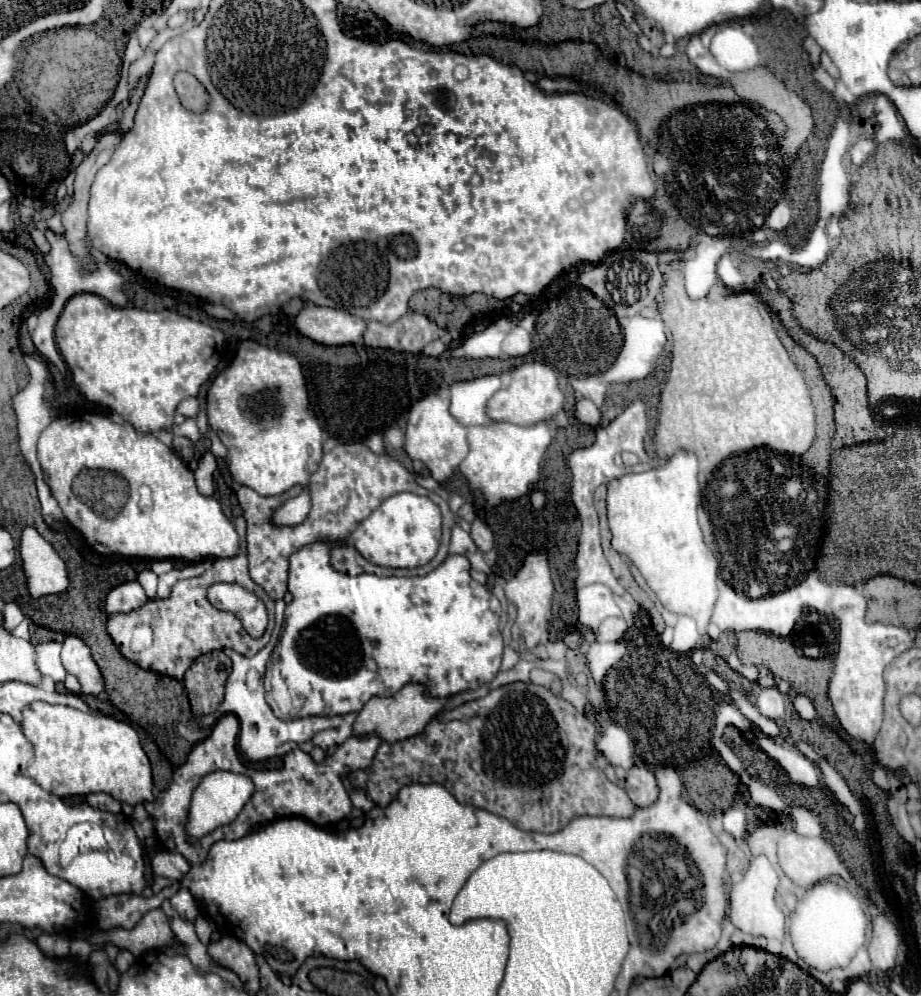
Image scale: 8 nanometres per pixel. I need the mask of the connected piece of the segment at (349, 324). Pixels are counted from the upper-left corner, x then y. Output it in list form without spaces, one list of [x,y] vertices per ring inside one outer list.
[[[307,304],[295,318],[295,328],[325,346],[357,344],[363,338],[367,322],[343,310]]]

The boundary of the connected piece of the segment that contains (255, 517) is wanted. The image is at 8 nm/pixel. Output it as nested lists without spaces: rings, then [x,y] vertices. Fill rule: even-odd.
[[[349,442],[349,444],[339,444],[331,452],[327,452],[319,464],[319,470],[309,478],[309,494],[311,494],[311,510],[307,518],[297,524],[297,526],[275,526],[271,524],[273,512],[287,502],[289,498],[297,496],[303,492],[301,486],[293,486],[291,490],[283,492],[281,496],[259,496],[255,490],[241,486],[237,492],[239,504],[243,508],[243,516],[247,520],[247,554],[249,554],[249,572],[251,578],[267,592],[271,600],[281,600],[285,594],[287,586],[287,574],[289,574],[289,556],[297,552],[303,546],[309,546],[313,542],[329,542],[331,544],[331,566],[337,572],[357,576],[361,572],[373,572],[377,576],[421,576],[437,568],[445,558],[447,558],[447,548],[449,548],[449,534],[451,534],[451,508],[447,500],[437,496],[435,492],[429,492],[421,486],[415,484],[415,478],[409,470],[405,470],[397,460],[393,460],[387,454],[373,454],[367,446],[361,442]],[[399,492],[413,492],[431,498],[443,516],[443,540],[439,546],[439,552],[427,566],[419,568],[379,568],[377,564],[367,562],[357,550],[351,550],[351,544],[345,540],[351,536],[351,532],[357,528],[359,522],[363,522],[375,508],[381,506],[383,500],[387,500],[393,494]]]

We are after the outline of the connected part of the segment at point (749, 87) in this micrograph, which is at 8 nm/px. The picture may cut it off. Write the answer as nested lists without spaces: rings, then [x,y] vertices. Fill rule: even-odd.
[[[757,66],[749,72],[735,72],[731,78],[729,78],[733,90],[737,92],[739,98],[747,100],[747,102],[753,102],[753,104],[759,104],[761,108],[769,110],[769,112],[775,112],[781,116],[781,120],[785,122],[787,126],[787,134],[783,136],[781,140],[781,150],[787,154],[787,156],[795,156],[797,150],[801,148],[801,144],[807,140],[809,132],[813,130],[813,116],[811,116],[811,108],[795,94],[795,92],[789,92],[785,86],[779,86],[777,84],[777,78],[763,66]]]

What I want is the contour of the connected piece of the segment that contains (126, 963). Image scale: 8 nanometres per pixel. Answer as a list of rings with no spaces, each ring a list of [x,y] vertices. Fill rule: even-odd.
[[[121,950],[121,952],[117,954],[117,962],[115,962],[117,972],[127,972],[133,962],[135,962],[135,956],[133,956],[131,952],[127,952],[127,950]]]

